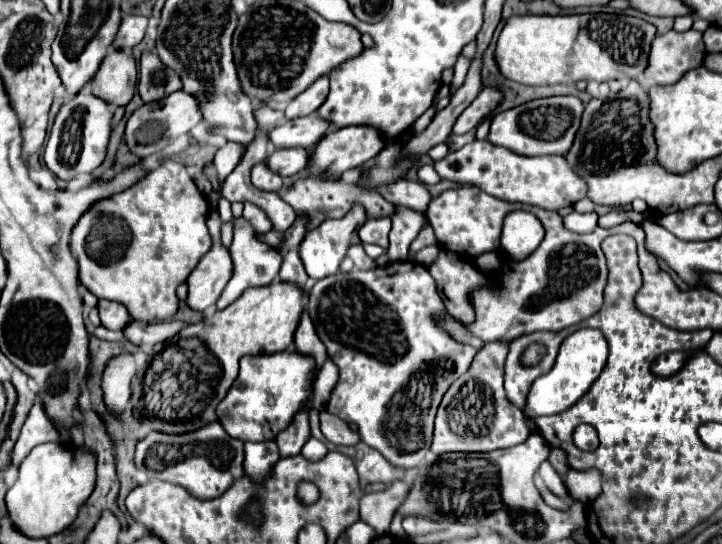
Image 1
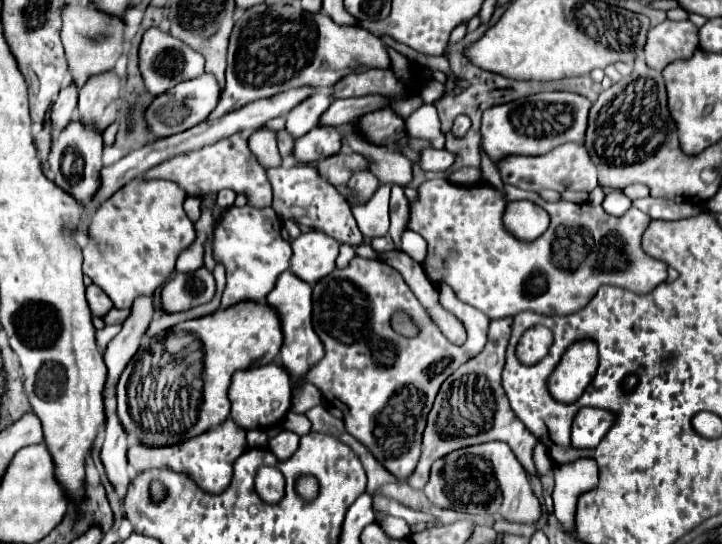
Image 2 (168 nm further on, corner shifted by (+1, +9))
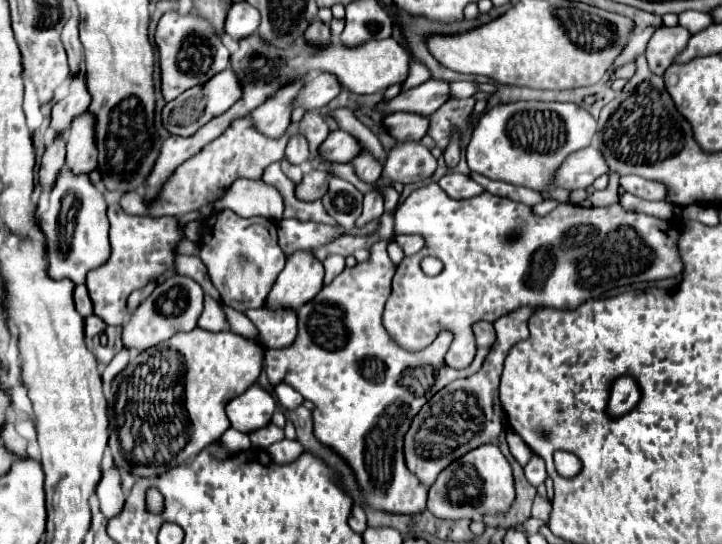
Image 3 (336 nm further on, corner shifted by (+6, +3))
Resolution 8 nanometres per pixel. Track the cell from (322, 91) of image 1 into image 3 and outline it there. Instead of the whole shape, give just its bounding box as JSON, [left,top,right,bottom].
[285,137,309,165]

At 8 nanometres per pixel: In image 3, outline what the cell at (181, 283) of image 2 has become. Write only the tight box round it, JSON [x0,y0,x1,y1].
[123,275,203,351]

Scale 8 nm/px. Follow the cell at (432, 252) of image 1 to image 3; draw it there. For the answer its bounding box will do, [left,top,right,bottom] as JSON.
[395,235,425,255]

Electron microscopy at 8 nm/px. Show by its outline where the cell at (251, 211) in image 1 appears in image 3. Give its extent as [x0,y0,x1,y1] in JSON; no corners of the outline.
[121,111,331,217]

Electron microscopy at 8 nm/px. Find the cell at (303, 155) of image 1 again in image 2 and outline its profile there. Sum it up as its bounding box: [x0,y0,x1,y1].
[294,127,342,163]

